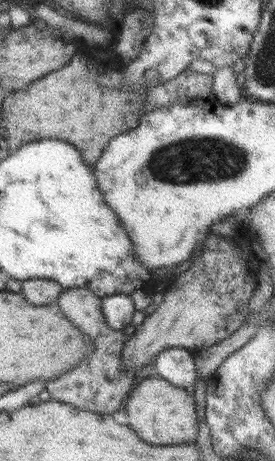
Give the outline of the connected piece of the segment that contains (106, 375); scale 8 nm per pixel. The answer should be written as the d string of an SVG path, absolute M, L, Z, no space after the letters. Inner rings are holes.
M86 288L63 289L56 301L60 311L70 320L71 324L86 333L91 338L94 351L85 357L74 368L60 376L45 382L50 400L70 404L76 408L95 413L111 414L120 406L120 402L128 395L128 388L132 386L130 377L134 372L125 372L119 364L122 360L122 348L127 336L122 331L106 326L102 316L101 298L95 296Z

